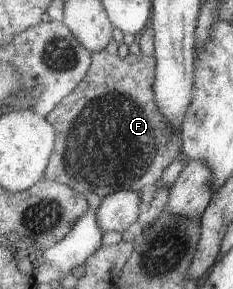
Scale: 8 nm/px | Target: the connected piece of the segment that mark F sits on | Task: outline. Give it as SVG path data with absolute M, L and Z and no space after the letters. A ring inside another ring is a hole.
M107 51L92 53L88 75L46 116L57 129L57 138L45 176L68 184L77 192L94 192L103 197L119 191L142 191L153 186L165 168L181 156L184 148L183 132L176 133L170 127L156 103L156 70L155 55L135 56L129 53L121 59Z

